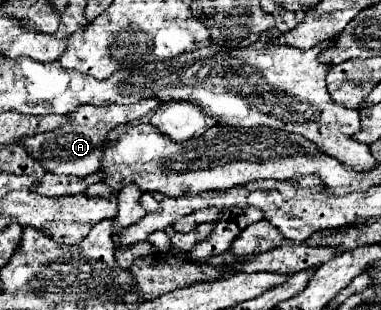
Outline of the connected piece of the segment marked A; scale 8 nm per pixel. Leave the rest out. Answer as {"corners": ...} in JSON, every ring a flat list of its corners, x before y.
{"corners":[[151,97,143,99,131,105,101,105,101,107,79,107,71,117,69,125,63,125,55,131,39,133,33,135,33,139,25,139,21,143,29,155,33,155,35,161,39,161,47,171,51,173,65,173,65,175,75,175,75,177,87,177,97,171,101,163,101,151,103,151,103,141,105,135,117,127,117,125,127,125,133,123,141,117,145,117,149,111,153,111,161,101]]}

